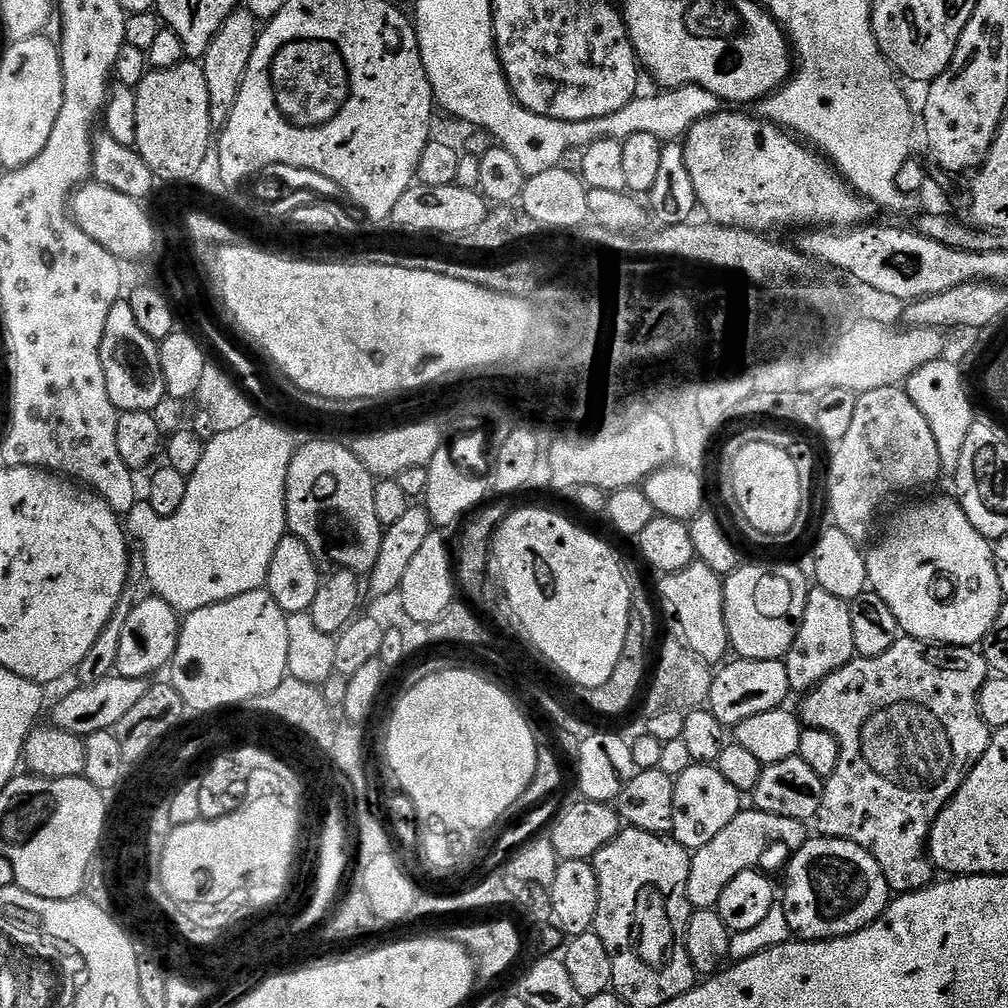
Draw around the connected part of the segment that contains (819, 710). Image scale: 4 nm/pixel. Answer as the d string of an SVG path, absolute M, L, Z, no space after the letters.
M901 638L894 642L894 646L890 646L890 650L886 650L886 654L857 656L850 663L834 670L801 699L804 700L801 702L800 708L798 707L801 721L807 727L826 730L826 734L834 734L840 747L838 770L834 770L834 774L824 781L822 806L816 815L815 827L820 827L819 835L821 837L829 840L845 840L862 846L862 850L869 852L874 858L874 862L878 862L888 887L893 893L917 892L933 883L934 865L926 855L928 836L932 833L932 823L938 818L938 814L942 814L942 810L947 806L952 795L966 782L966 778L972 773L974 766L982 758L982 754L986 754L994 735L993 729L989 728L978 710L978 694L988 679L990 679L990 669L984 660L984 653L975 647L933 646L922 640Z

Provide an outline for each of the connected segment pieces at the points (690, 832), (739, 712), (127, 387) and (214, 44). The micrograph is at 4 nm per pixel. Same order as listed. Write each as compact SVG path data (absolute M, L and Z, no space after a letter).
M693 762L680 776L675 777L675 782L674 826L670 835L689 853L694 853L712 841L724 827L730 826L730 822L734 822L742 810L742 793L727 778L722 778L715 764Z
M739 658L733 659L733 664L725 663L712 677L712 685L710 686L710 694L706 707L709 712L714 714L714 718L718 718L718 722L722 722L725 726L734 726L738 722L746 722L746 718L754 718L754 714L766 714L766 710L774 710L781 707L785 703L784 699L790 696L790 689L787 680L787 666L784 660L742 660Z
M120 299L106 318L106 330L102 330L100 361L106 378L106 390L117 413L155 413L156 407L166 400L168 387L162 374L159 343L148 337L141 326L138 326L127 299Z
M241 6L230 14L230 18L226 18L226 22L222 22L222 30L214 34L202 58L206 87L210 93L210 118L213 125L222 126L230 118L230 110L234 110L234 102L238 102L238 90L250 66L250 58L254 54L256 39L260 37L261 31L261 21L247 8Z

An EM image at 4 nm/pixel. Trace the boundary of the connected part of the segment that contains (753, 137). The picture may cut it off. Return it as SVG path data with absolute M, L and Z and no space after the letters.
M721 110L698 121L682 140L686 170L690 170L690 178L694 181L697 205L705 208L711 223L764 234L769 231L767 228L851 229L877 215L876 205L864 196L857 196L847 180L830 167L829 161L819 151L759 115L747 116L744 110L728 111L732 112Z

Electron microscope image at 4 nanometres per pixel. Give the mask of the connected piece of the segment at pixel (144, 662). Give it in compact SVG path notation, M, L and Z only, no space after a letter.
M159 595L149 596L149 600L140 598L135 601L122 629L116 672L128 679L152 678L155 672L160 672L163 668L165 671L171 665L178 646L182 620L177 609L173 605L172 609L166 601L159 600Z

